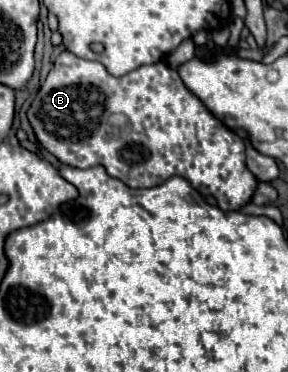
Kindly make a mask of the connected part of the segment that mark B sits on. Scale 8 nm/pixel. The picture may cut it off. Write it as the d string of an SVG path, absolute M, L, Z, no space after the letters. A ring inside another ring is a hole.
M64 50L32 100L28 120L34 126L40 144L54 154L60 164L74 168L92 168L100 164L106 168L108 176L122 180L130 188L154 188L172 176L182 176L202 196L214 196L222 210L240 210L252 200L258 186L258 180L246 168L244 142L212 116L210 110L186 88L178 72L164 62L140 66L116 78L110 76L100 62L84 60Z

